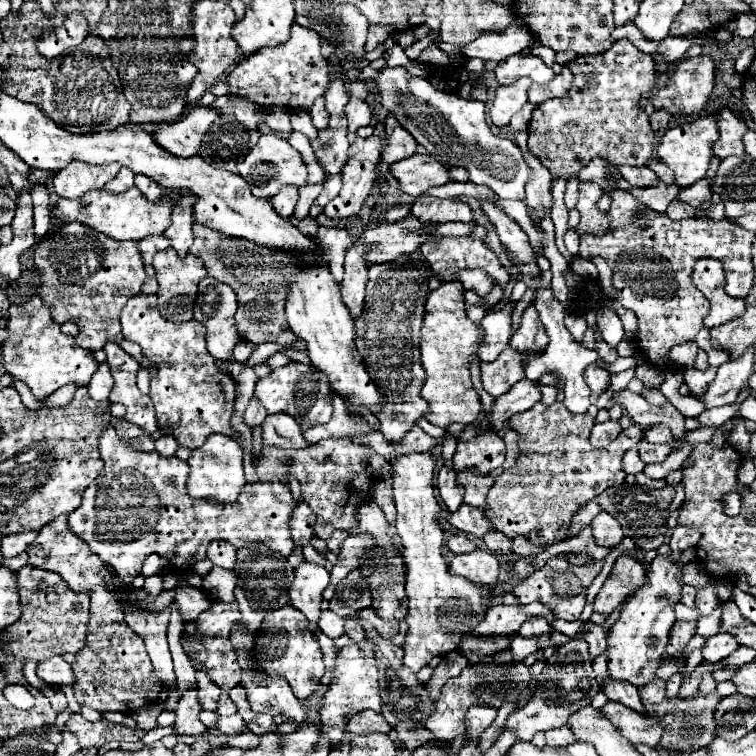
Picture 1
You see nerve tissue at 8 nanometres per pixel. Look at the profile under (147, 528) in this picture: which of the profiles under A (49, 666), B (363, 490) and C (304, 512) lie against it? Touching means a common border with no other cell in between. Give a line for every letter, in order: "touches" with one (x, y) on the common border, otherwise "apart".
A: apart
B: touches (269, 480)
C: touches (289, 525)

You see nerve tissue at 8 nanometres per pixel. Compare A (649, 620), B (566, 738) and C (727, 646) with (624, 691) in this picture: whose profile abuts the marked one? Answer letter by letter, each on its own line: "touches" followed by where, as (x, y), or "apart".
A: touches (623, 681)
B: apart
C: apart

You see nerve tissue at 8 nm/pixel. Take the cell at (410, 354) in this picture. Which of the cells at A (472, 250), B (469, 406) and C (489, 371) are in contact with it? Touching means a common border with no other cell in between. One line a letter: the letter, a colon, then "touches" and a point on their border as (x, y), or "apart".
A: touches (428, 265)
B: touches (419, 358)
C: apart

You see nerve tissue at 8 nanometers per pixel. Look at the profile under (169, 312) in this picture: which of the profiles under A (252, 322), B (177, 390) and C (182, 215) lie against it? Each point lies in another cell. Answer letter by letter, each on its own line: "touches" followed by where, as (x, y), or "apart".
A: touches (202, 262)
B: touches (166, 318)
C: touches (177, 253)

